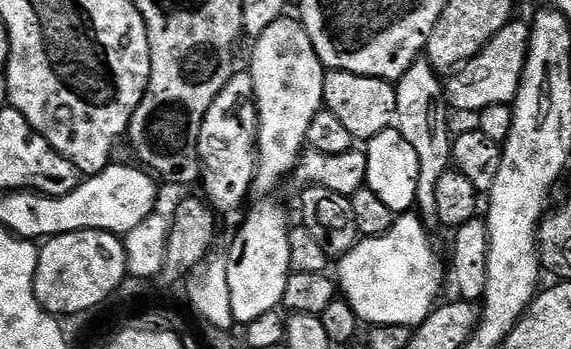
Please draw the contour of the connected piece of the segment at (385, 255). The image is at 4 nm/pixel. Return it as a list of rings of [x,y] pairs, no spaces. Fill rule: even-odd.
[[[399,214],[388,233],[363,238],[353,250],[337,260],[336,282],[341,298],[352,305],[363,324],[370,323],[369,325],[374,327],[404,325],[417,329],[439,302],[438,259],[434,256],[434,243],[430,240],[424,224],[426,223],[417,214]]]

